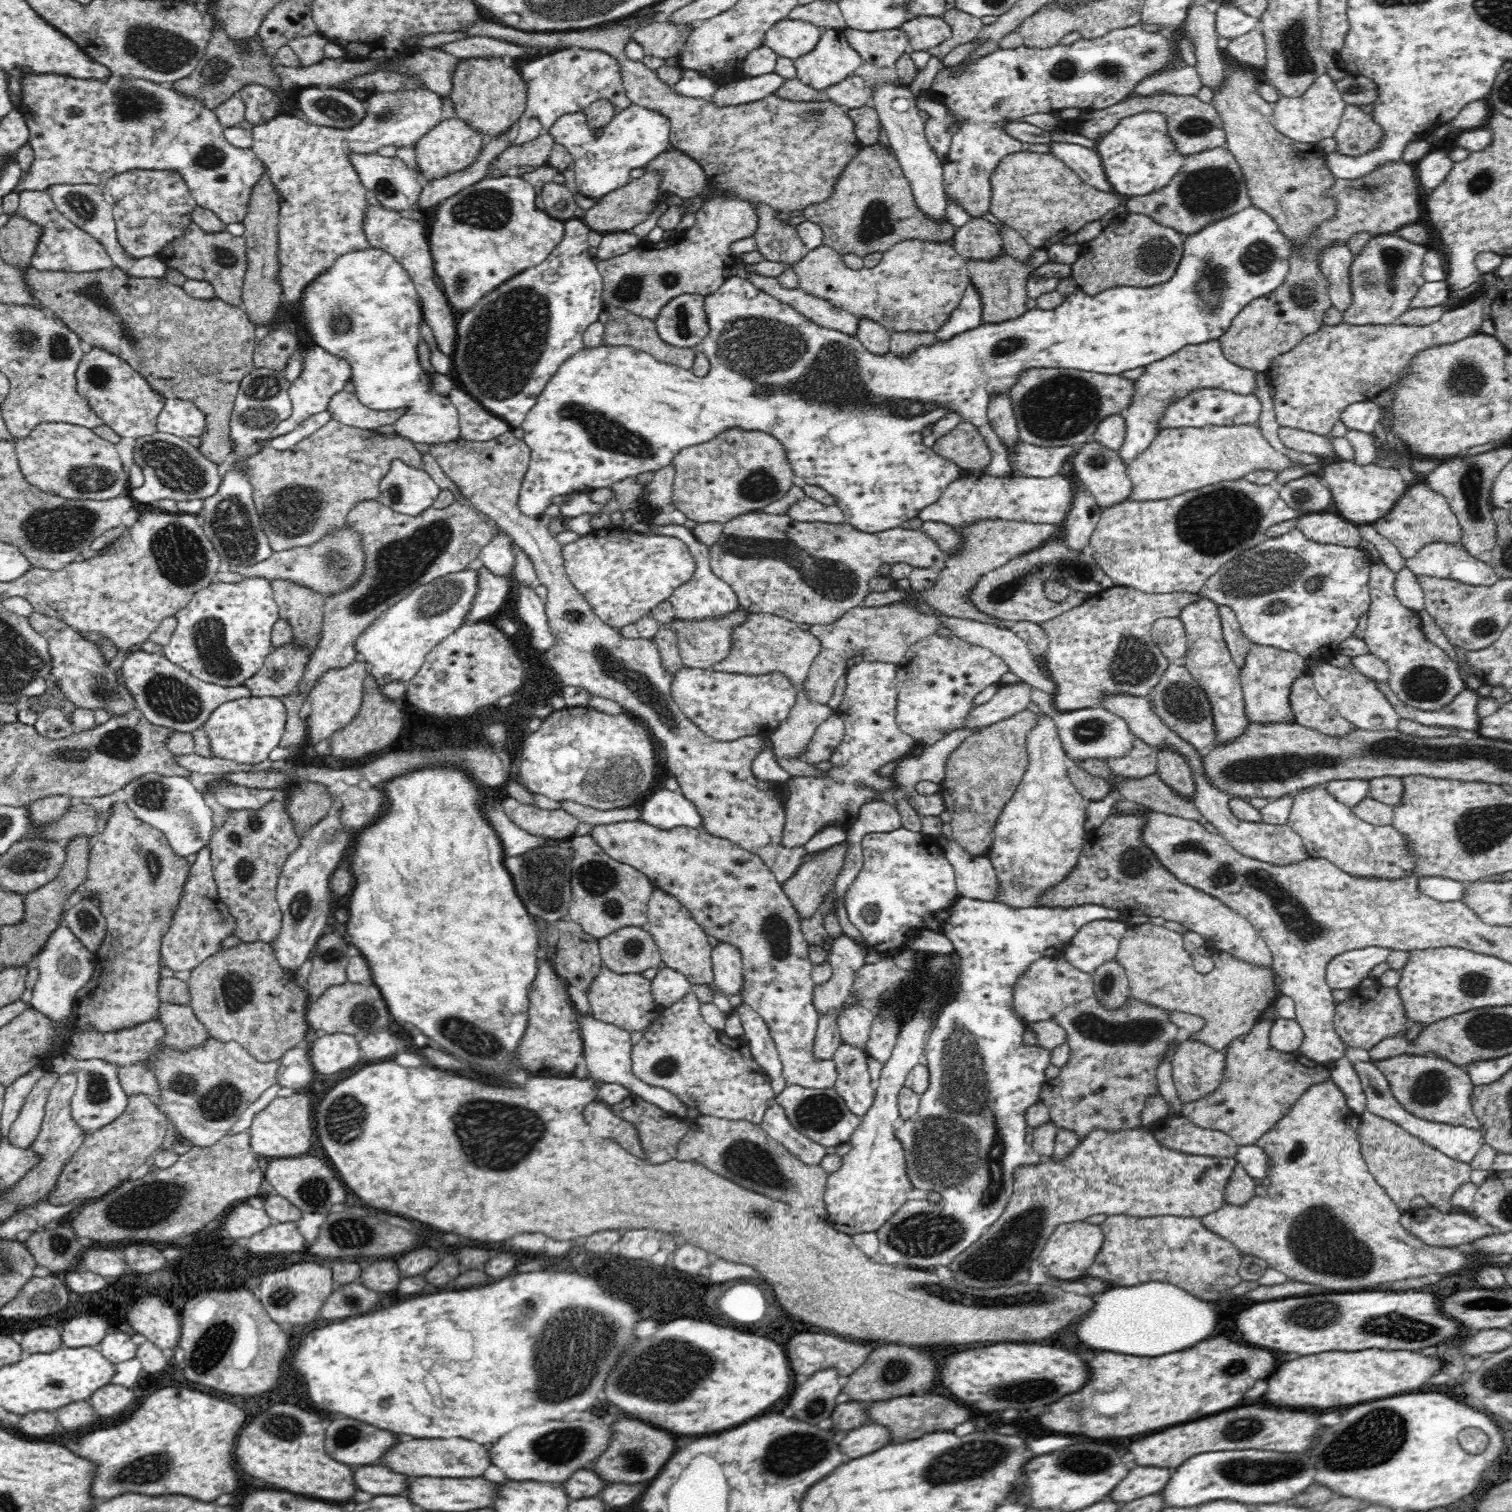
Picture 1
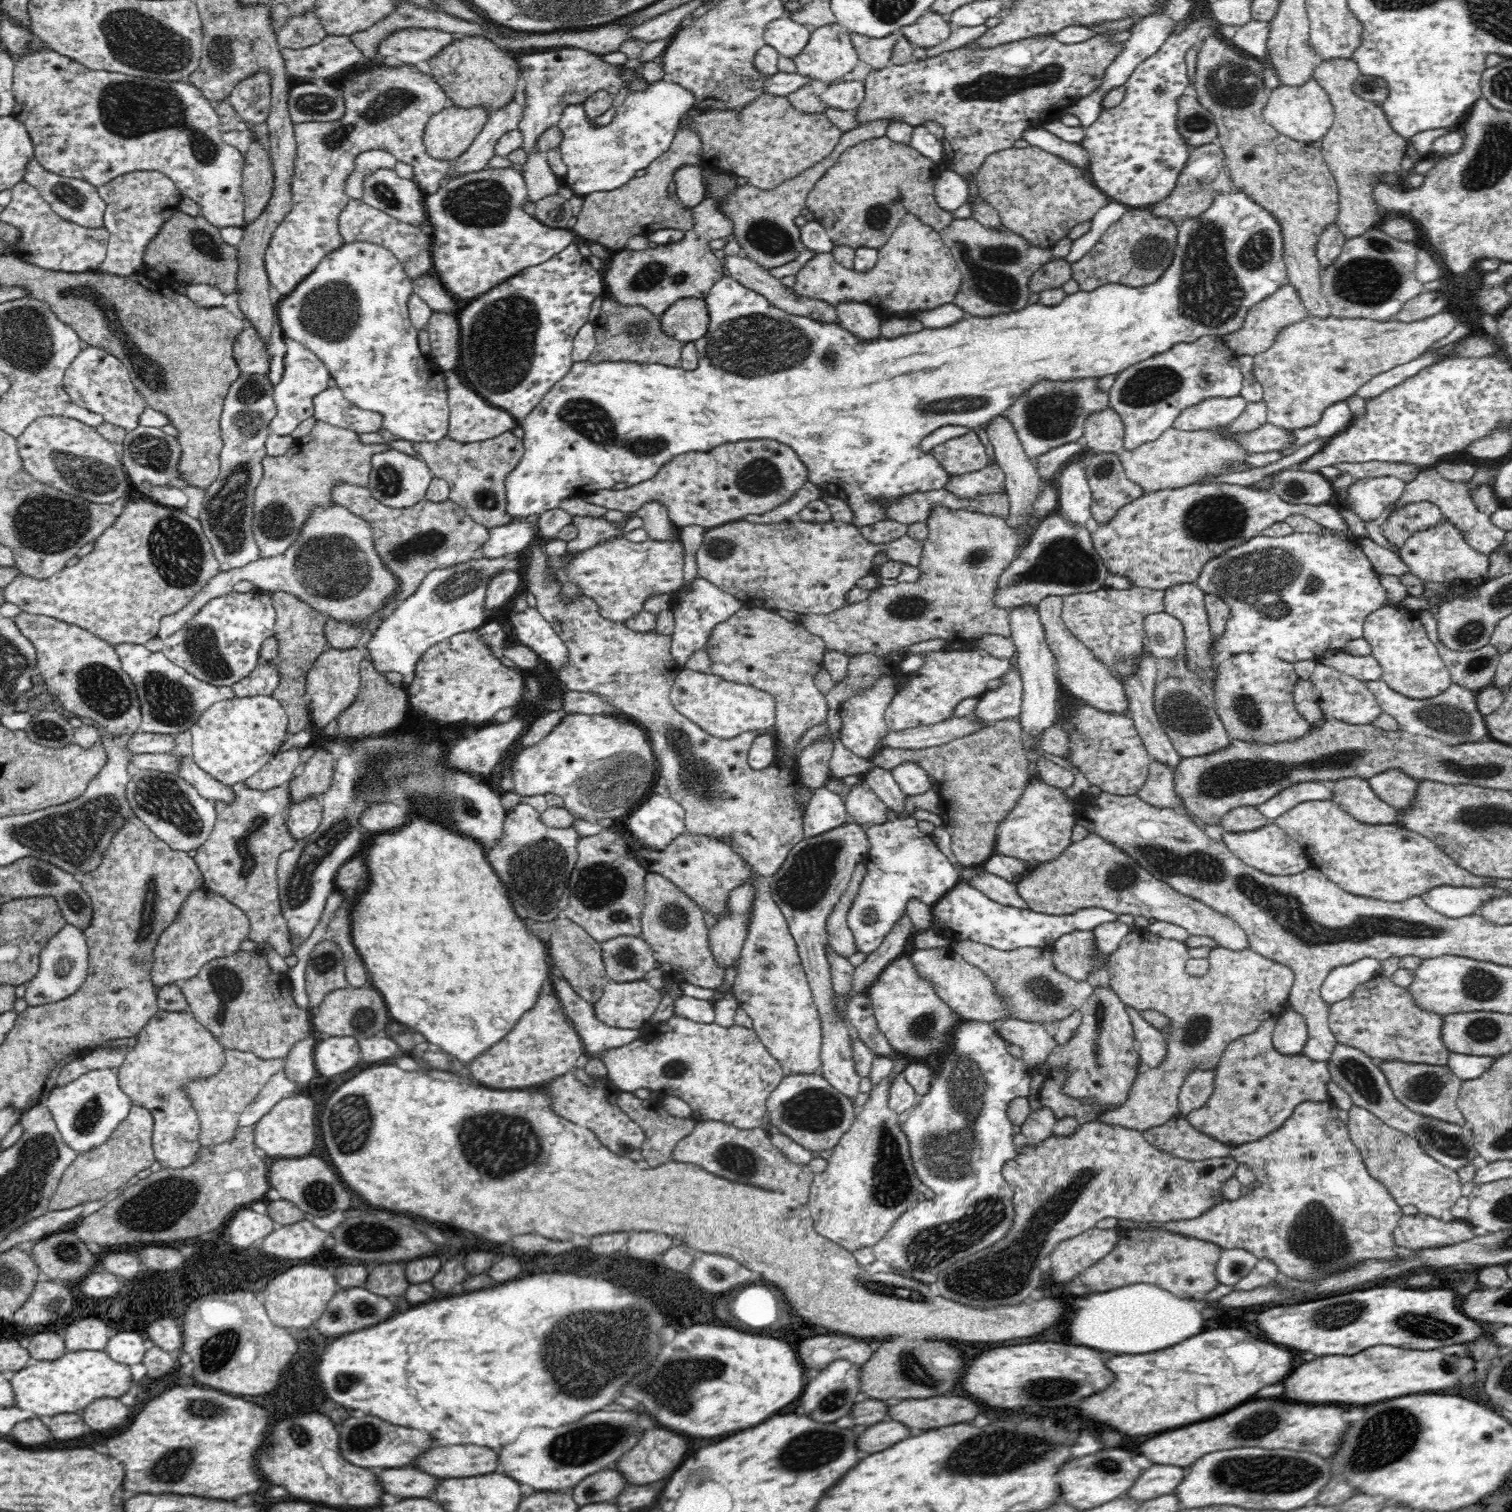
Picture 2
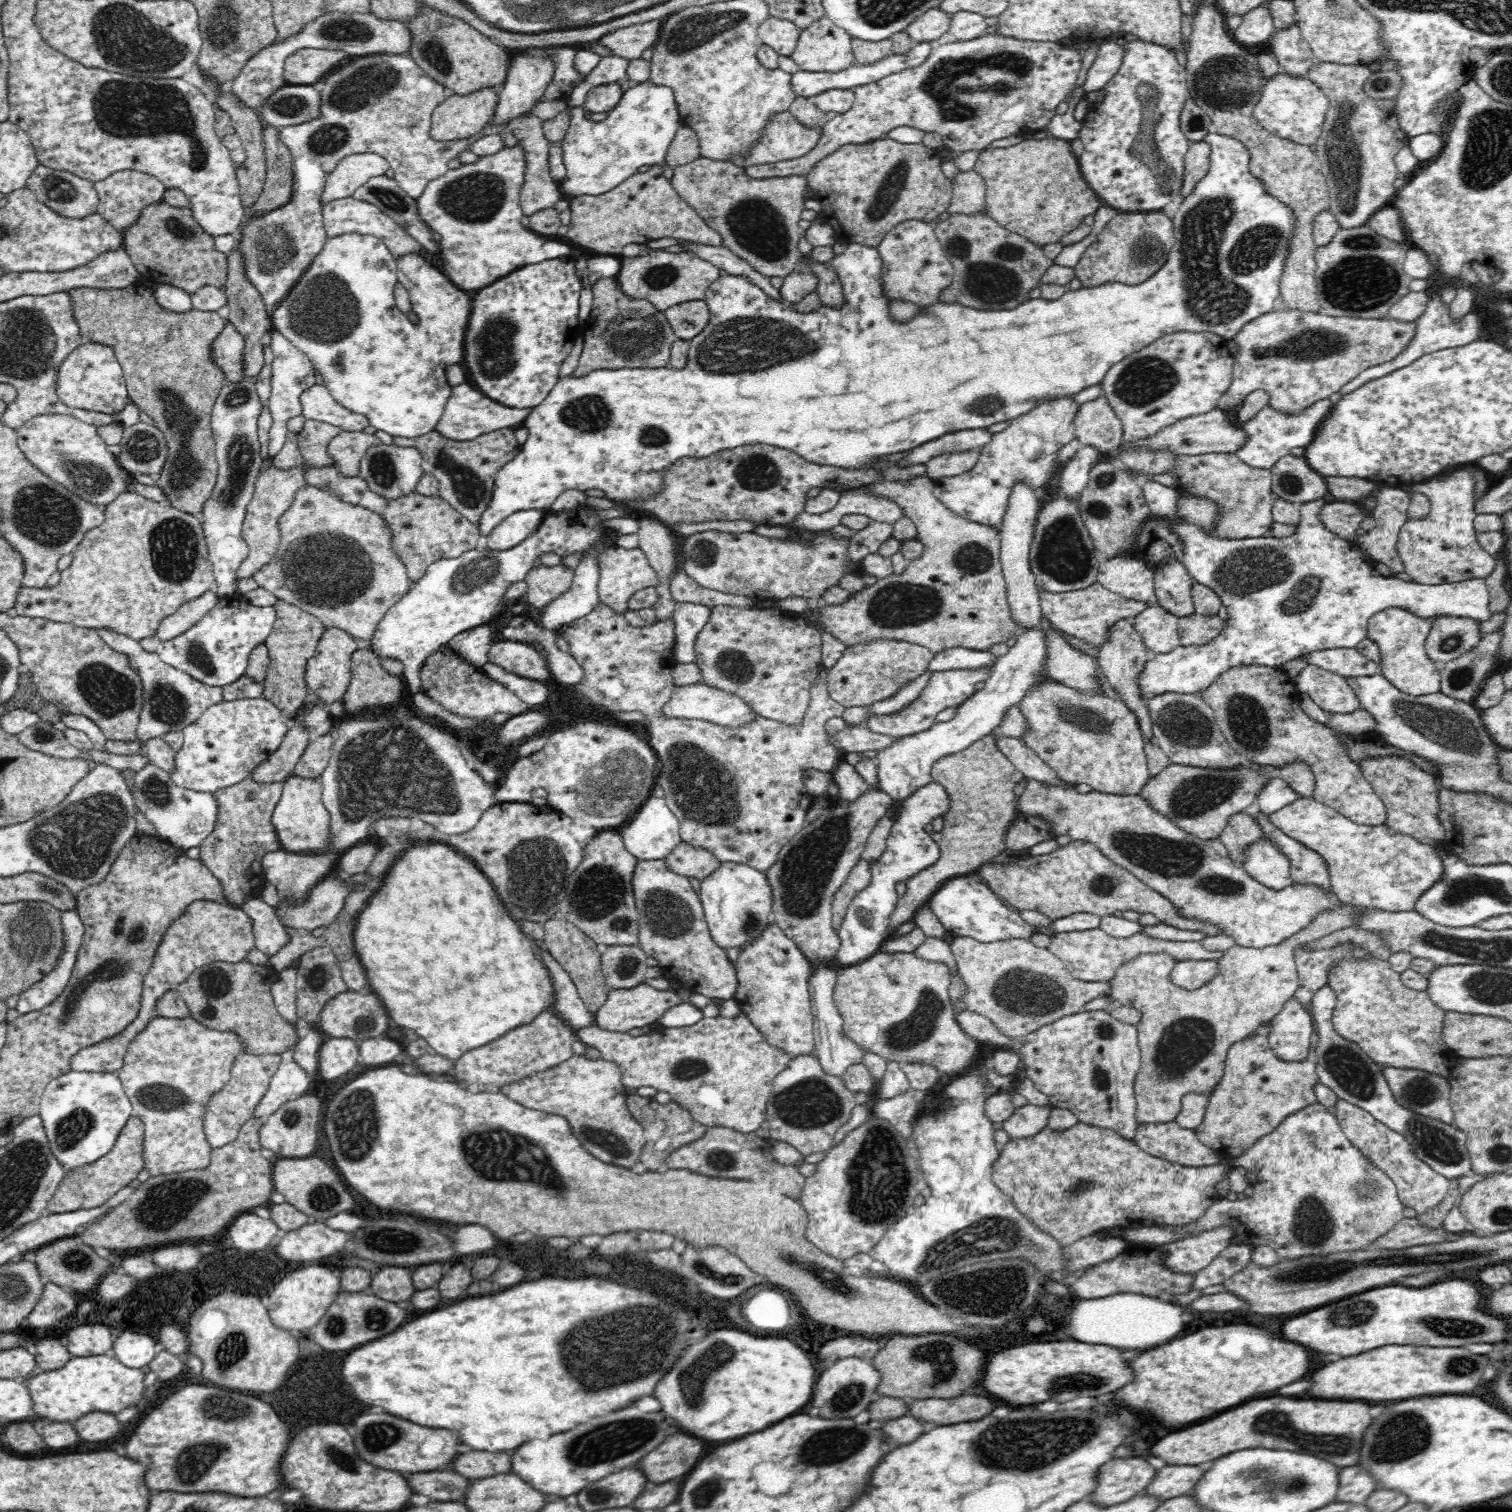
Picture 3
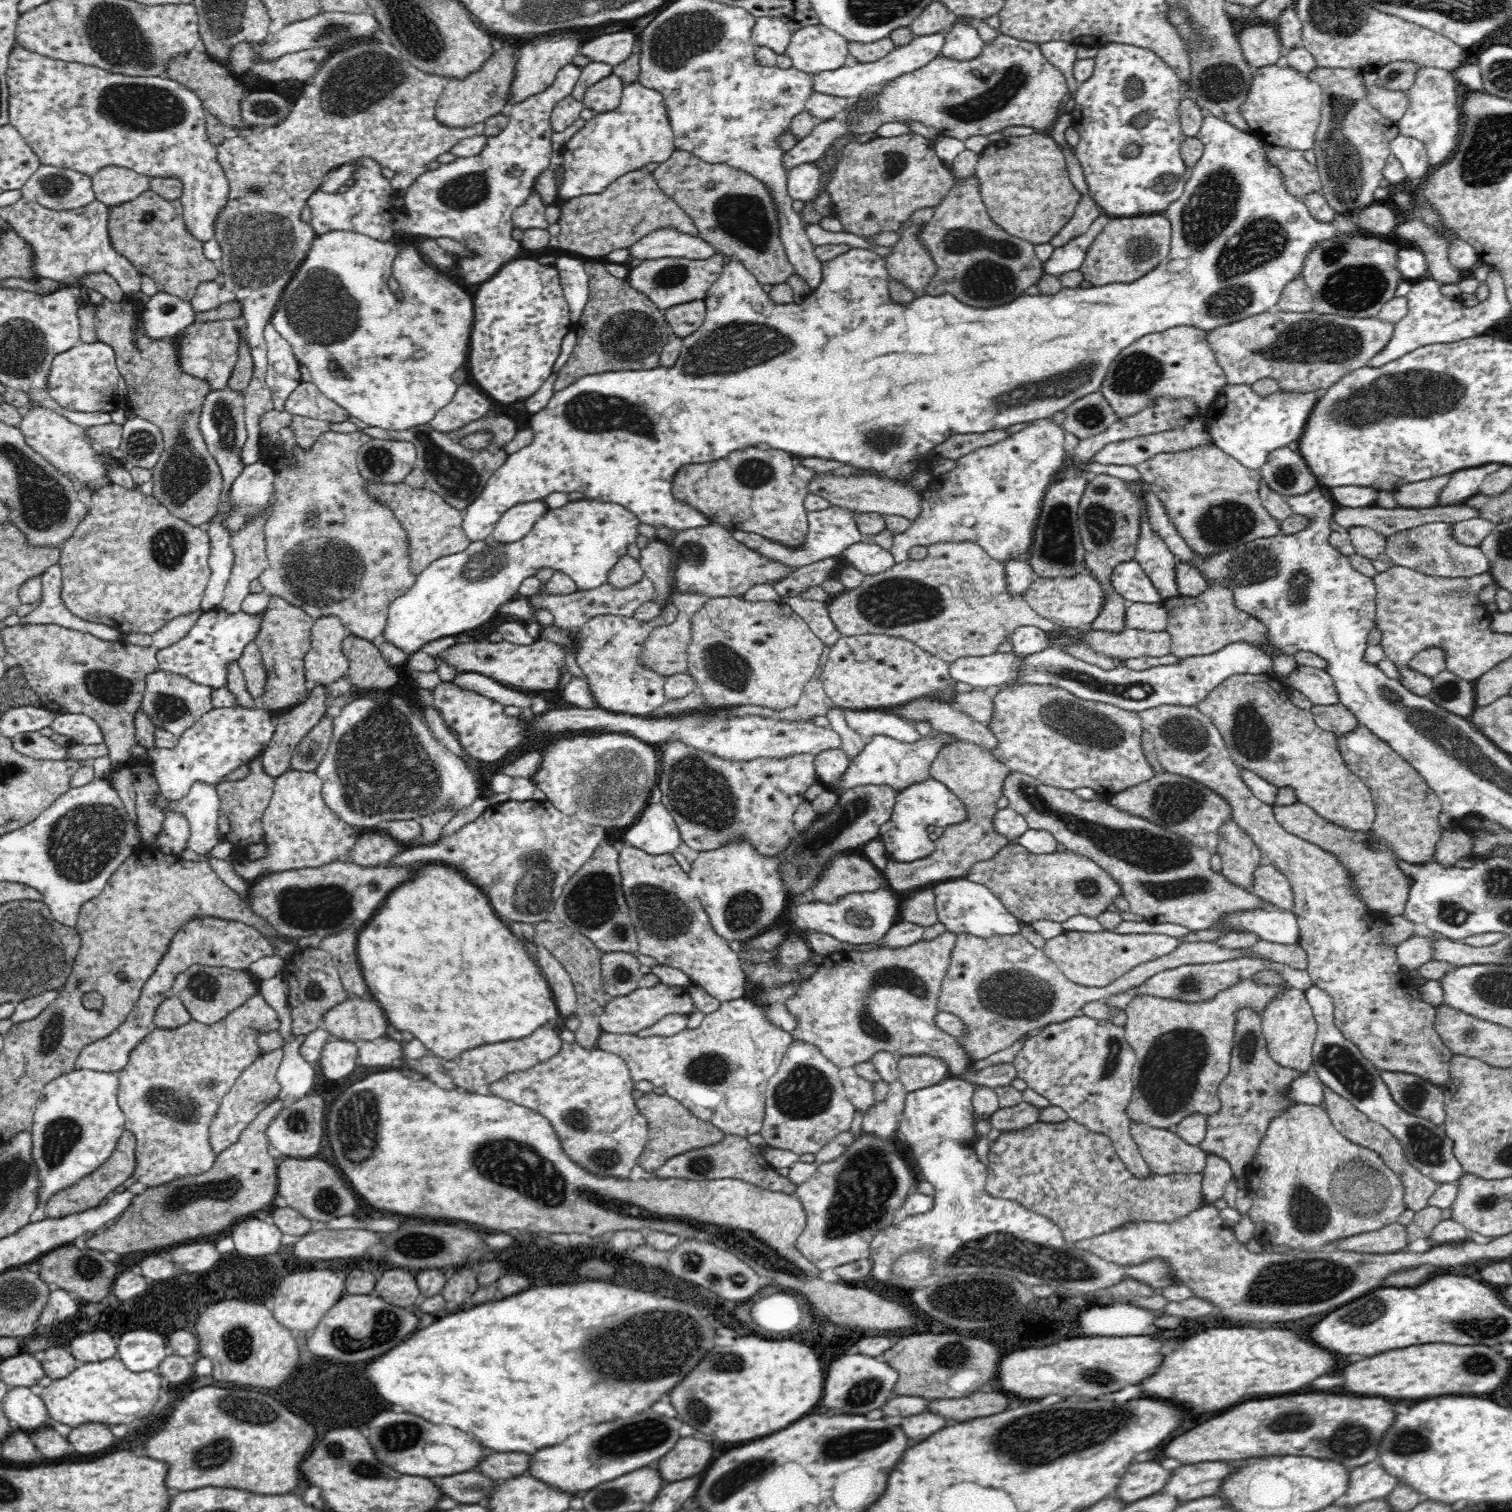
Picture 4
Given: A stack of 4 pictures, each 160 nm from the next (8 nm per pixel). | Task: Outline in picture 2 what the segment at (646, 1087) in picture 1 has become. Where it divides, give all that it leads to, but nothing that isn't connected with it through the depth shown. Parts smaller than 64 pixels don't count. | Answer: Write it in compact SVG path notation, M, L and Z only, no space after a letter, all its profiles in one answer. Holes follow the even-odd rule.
M566 979L554 980L553 988L562 1003L563 1011L580 1035L589 1058L603 1060L609 1050L638 1039L638 1029L608 1026L600 1021L595 1015L593 1003L582 999Z

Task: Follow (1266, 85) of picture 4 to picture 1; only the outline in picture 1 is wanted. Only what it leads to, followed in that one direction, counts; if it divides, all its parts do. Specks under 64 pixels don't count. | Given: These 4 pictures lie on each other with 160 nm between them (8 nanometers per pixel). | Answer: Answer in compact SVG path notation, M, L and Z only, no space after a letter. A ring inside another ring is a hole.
M1327 72L1316 78L1312 86L1298 98L1281 96L1277 101L1276 104L1272 105L1274 114L1271 120L1276 130L1292 140L1310 144L1317 144L1324 138L1334 136L1348 106L1342 97L1336 80Z

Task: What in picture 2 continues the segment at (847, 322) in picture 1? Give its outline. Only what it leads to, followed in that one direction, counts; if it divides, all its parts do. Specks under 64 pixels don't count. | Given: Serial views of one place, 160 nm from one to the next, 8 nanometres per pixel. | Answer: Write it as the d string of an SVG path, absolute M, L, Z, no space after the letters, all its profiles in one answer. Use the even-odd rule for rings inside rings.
M727 257L723 261L723 266L728 268L728 274L735 278L740 284L747 286L750 290L764 295L776 308L784 310L791 315L804 316L814 319L816 322L838 323L836 307L823 300L816 300L798 294L793 287L784 286L781 279L772 276L767 269L762 268L757 262L748 257Z

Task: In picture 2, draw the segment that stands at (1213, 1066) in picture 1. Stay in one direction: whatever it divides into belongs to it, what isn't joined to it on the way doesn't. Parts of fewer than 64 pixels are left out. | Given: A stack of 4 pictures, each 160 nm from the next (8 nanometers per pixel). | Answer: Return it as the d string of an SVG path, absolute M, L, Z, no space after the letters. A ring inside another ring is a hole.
M1200 1067L1186 1074L1180 1092L1178 1092L1179 1116L1186 1116L1188 1112L1204 1106L1215 1089L1216 1070L1204 1071Z

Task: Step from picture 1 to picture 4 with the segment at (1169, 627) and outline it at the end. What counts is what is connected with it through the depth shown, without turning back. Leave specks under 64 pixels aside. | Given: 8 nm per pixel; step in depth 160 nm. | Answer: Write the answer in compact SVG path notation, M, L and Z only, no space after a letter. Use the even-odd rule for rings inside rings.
M1131 603L1125 612L1125 625L1151 633L1168 631L1168 617L1162 603Z

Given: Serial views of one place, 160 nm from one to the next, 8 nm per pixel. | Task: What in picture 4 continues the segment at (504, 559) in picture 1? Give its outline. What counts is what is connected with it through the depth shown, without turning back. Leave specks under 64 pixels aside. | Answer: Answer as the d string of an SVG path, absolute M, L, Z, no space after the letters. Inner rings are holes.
M1206 114L1197 132L1197 137L1204 145L1203 155L1191 170L1188 170L1187 182L1181 197L1172 202L1166 209L1165 217L1168 218L1172 226L1172 248L1170 248L1170 256L1168 256L1168 260L1172 260L1172 262L1162 262L1160 266L1156 266L1148 274L1131 283L1112 282L1104 286L1092 285L1087 289L1063 287L1060 292L1053 295L1039 294L1032 296L1024 294L1010 302L1010 304L996 306L996 308L968 306L948 293L943 295L926 294L921 297L915 297L912 302L906 305L901 305L900 303L894 303L890 299L890 282L883 256L879 256L870 250L851 248L845 254L840 254L840 256L822 263L822 282L802 304L794 302L776 304L770 298L770 295L762 289L761 283L757 278L741 262L730 261L723 268L719 279L714 284L711 284L706 296L703 298L707 308L704 324L690 336L683 337L683 345L678 362L675 362L676 366L664 368L660 365L653 369L604 371L602 374L584 375L570 386L566 386L562 390L556 390L548 404L542 410L533 413L530 419L530 428L533 432L532 442L522 450L518 450L514 454L508 454L506 463L490 476L484 492L468 506L468 510L463 514L465 533L474 542L488 539L504 544L516 542L524 538L524 535L534 528L534 524L544 517L544 514L547 514L550 509L544 500L548 495L555 492L568 494L581 492L586 499L620 505L632 512L640 522L652 527L666 525L666 527L670 527L674 531L704 527L709 524L704 514L699 514L698 510L686 505L686 503L676 501L675 496L672 495L673 478L678 470L692 463L706 464L708 462L716 462L726 458L733 451L742 450L746 446L756 446L756 444L766 444L770 448L782 450L800 459L822 458L846 462L846 464L854 466L856 469L874 469L874 471L880 473L880 477L912 479L916 487L924 490L934 479L928 472L931 461L915 464L915 459L932 451L934 446L942 444L948 436L952 436L956 432L966 434L1002 430L1012 426L1012 424L1030 422L1038 420L1038 418L1048 418L1054 412L1066 409L1076 399L1100 390L1111 362L1127 346L1147 334L1164 332L1164 330L1175 326L1195 326L1205 331L1211 331L1231 322L1238 322L1255 314L1262 314L1276 309L1276 304L1280 300L1284 286L1298 272L1301 272L1304 260L1306 260L1307 255L1312 250L1315 250L1319 242L1326 240L1326 238L1332 238L1336 234L1368 233L1365 230L1361 230L1356 224L1354 214L1338 215L1333 223L1316 221L1310 214L1305 202L1290 195L1284 189L1278 169L1272 167L1264 159L1264 153L1262 153L1264 145L1260 143L1260 139L1256 136L1248 135L1248 133L1236 129L1232 123ZM616 398L622 400L622 402L644 404L646 412L636 416L636 410L622 410L622 406L616 406L616 402L618 402Z

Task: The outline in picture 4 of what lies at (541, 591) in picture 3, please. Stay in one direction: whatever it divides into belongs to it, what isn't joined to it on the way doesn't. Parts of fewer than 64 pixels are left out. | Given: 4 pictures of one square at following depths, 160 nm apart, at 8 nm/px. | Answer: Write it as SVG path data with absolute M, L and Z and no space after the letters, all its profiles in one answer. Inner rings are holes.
M644 577L642 582L638 582L636 586L630 586L626 590L617 590L610 584L604 584L600 588L586 590L586 592L575 591L569 594L538 592L527 598L531 608L536 611L539 609L549 610L553 616L558 627L564 628L571 634L573 639L574 634L578 632L578 628L596 614L615 614L616 616L632 617L639 606L645 602L654 601L656 598L655 587L650 579Z

